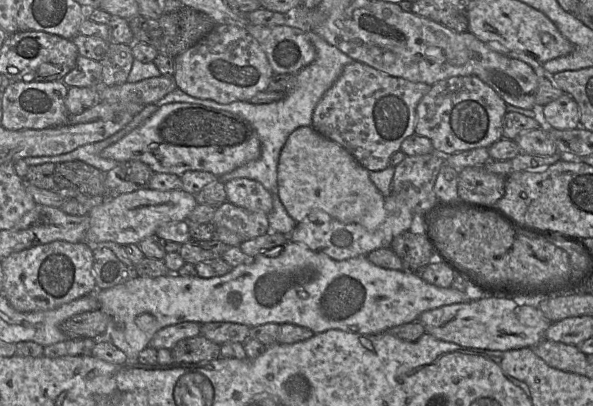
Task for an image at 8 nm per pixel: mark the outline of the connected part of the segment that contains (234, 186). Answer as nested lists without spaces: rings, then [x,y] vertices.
[[[234,178],[225,183],[227,202],[251,212],[268,214],[273,206],[272,194],[252,179]]]

